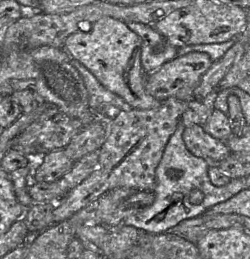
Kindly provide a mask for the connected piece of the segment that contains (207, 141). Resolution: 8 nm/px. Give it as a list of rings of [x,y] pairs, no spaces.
[[[202,125],[186,127],[183,139],[193,155],[203,158],[211,164],[218,164],[231,154],[227,143],[212,137]]]

